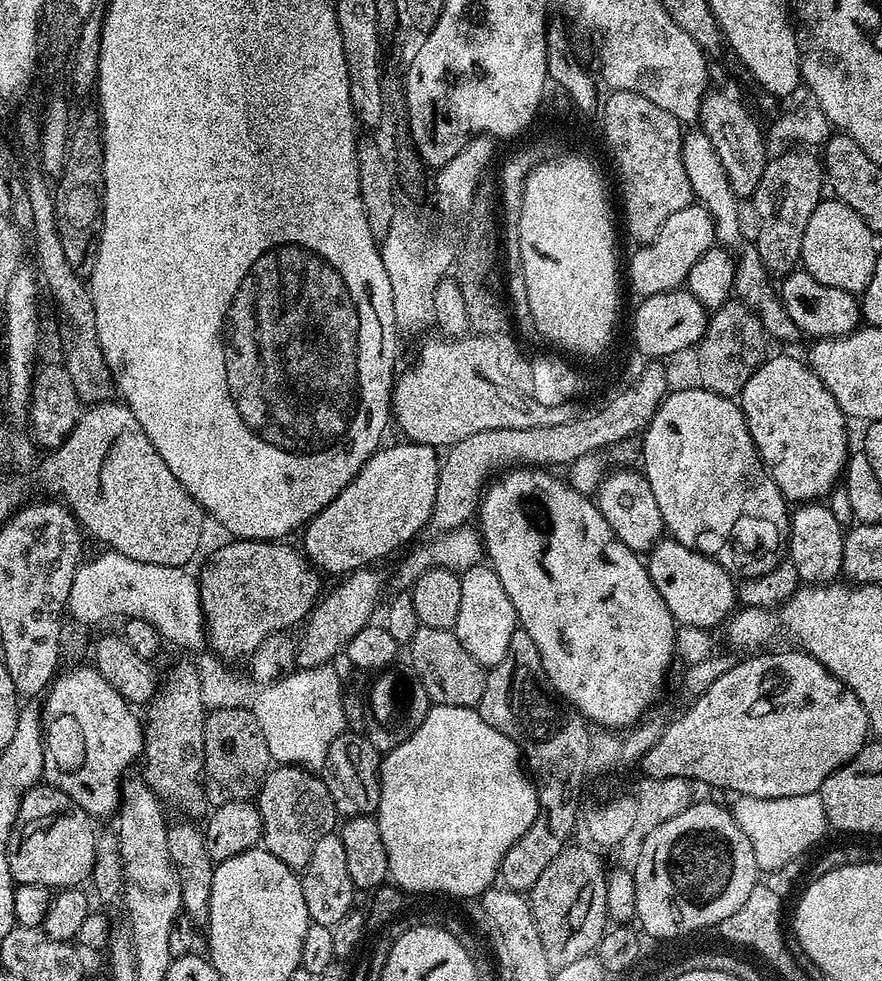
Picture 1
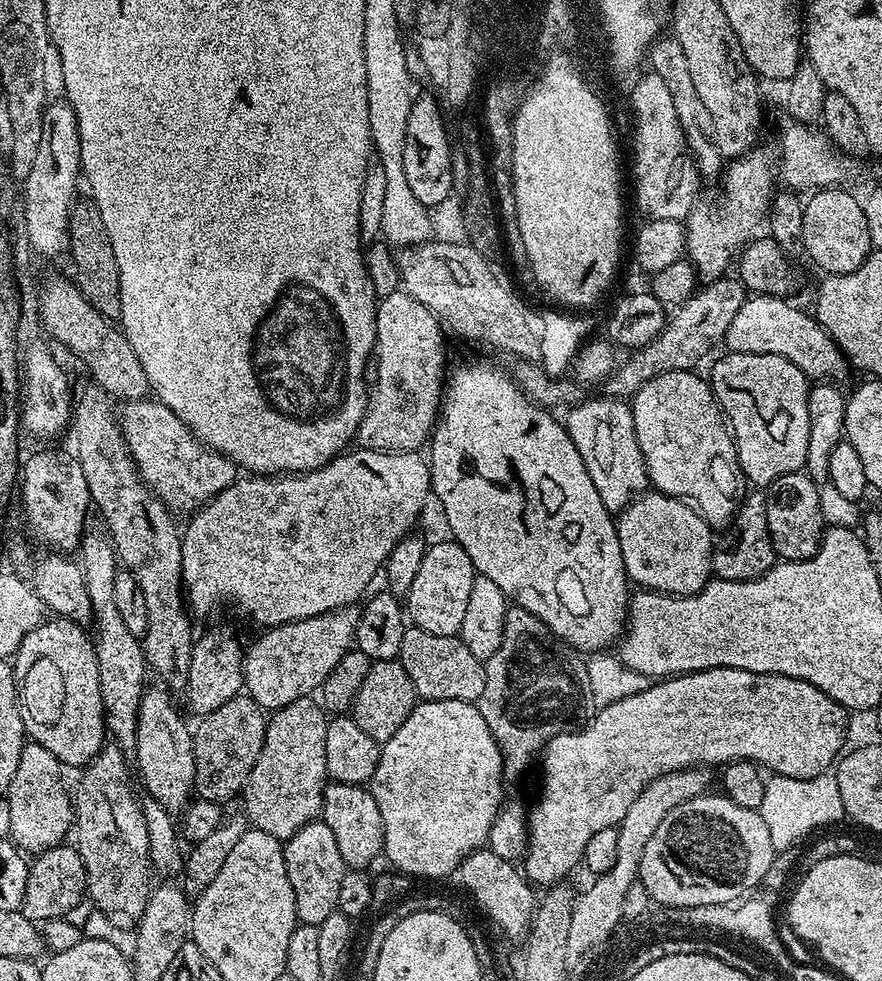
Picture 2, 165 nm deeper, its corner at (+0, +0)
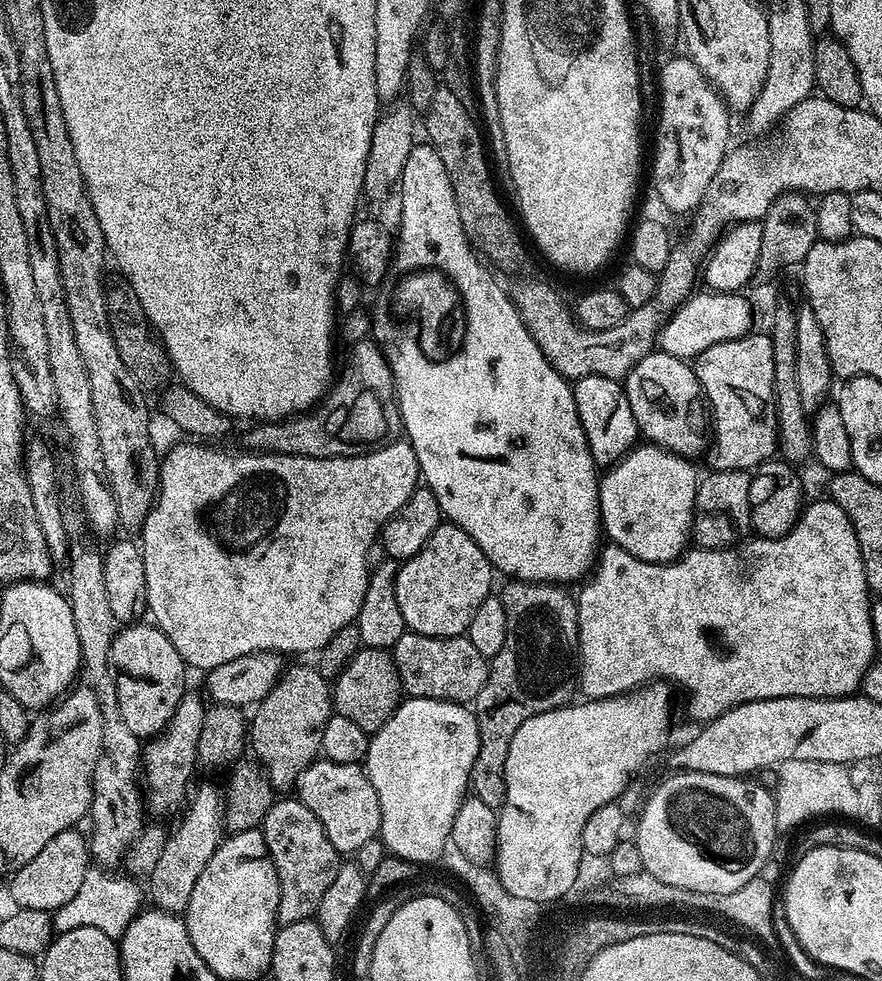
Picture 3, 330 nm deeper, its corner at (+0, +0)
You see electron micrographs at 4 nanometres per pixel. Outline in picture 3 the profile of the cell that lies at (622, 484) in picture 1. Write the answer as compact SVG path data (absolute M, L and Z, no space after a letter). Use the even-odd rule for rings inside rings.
M587 376L572 384L572 393L578 406L578 418L582 422L586 442L590 446L590 454L597 469L607 470L636 447L640 436L640 428L634 422L634 410L630 410L624 385L621 381L610 378Z

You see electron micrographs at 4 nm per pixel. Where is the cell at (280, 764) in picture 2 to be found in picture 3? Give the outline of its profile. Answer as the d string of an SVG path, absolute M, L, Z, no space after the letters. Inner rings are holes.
M296 664L285 667L280 680L266 694L266 698L255 705L253 716L250 716L250 748L253 748L255 759L262 765L267 778L276 790L295 789L296 779L321 755L320 743L322 730L326 730L326 722L334 715L332 690L329 681L324 679L319 667L308 664Z

